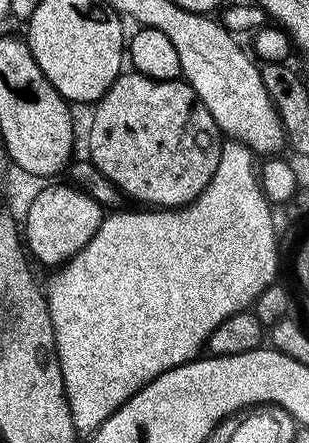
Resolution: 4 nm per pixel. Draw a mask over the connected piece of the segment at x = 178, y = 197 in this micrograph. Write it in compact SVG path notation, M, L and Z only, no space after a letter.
M131 70L129 73L118 76L118 79L102 94L101 99L93 104L92 111L94 111L94 116L90 119L90 152L88 152L88 158L91 163L96 165L96 169L100 169L100 173L104 173L104 177L108 177L108 181L112 181L122 190L123 196L127 200L135 199L138 202L135 204L149 205L154 209L177 209L191 203L208 185L208 181L212 181L212 173L216 173L216 165L220 165L220 149L224 142L224 135L219 130L216 121L212 119L212 114L208 113L208 109L200 101L200 97L181 78L153 79L147 75L141 75L139 71Z

